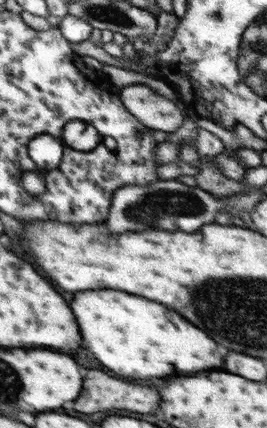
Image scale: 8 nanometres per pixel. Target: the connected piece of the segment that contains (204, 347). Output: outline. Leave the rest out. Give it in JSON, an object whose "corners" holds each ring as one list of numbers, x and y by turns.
{"corners":[[111,288,87,290,75,294,71,308,79,320,83,344,101,364,117,374,129,378,163,378,221,366,221,354,211,338,173,310,141,296]]}

